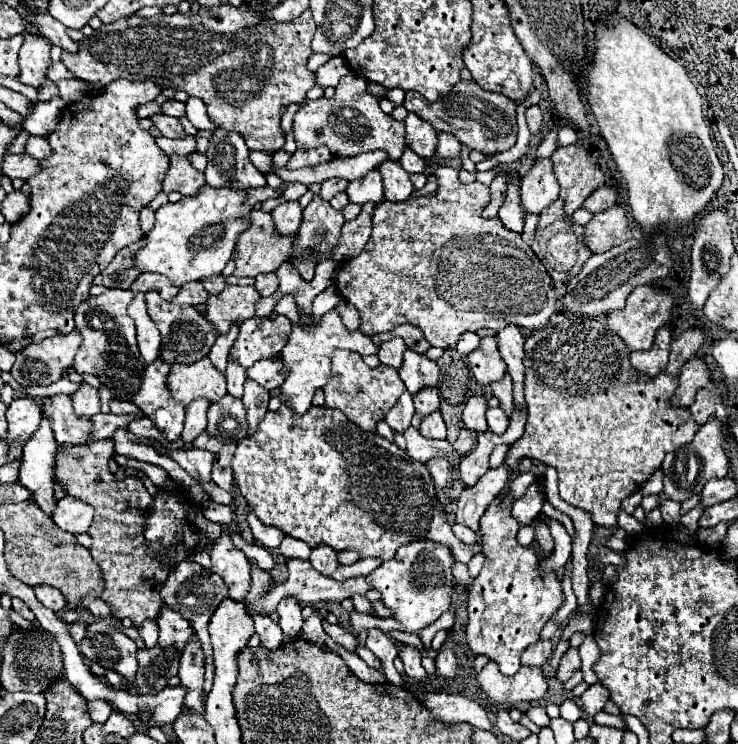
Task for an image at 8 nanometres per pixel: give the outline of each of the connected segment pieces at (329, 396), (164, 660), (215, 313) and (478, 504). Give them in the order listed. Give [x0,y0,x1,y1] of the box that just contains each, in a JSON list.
[[324,351,396,433],[120,647,182,695],[204,285,260,333],[456,461,510,532]]

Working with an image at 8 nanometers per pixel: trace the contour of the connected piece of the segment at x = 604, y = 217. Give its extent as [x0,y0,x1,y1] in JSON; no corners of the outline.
[586,205,632,253]

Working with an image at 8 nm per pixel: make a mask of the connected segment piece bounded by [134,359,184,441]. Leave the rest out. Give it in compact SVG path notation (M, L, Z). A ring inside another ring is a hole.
M162 359L148 365L142 387L134 395L134 403L146 413L148 419L152 419L168 441L174 441L180 437L184 427L184 407L178 405L178 401L166 389L168 373L170 365Z

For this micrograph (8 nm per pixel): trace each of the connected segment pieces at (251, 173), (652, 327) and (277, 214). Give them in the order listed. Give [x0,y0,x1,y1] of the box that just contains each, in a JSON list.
[[206,129,266,189],[608,285,672,349],[272,201,302,235]]

